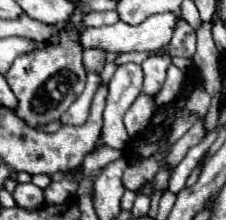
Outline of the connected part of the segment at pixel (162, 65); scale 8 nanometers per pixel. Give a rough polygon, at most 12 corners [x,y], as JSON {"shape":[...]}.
{"shape":[[169,54],[151,56],[141,64],[143,94],[155,98],[171,64]]}

